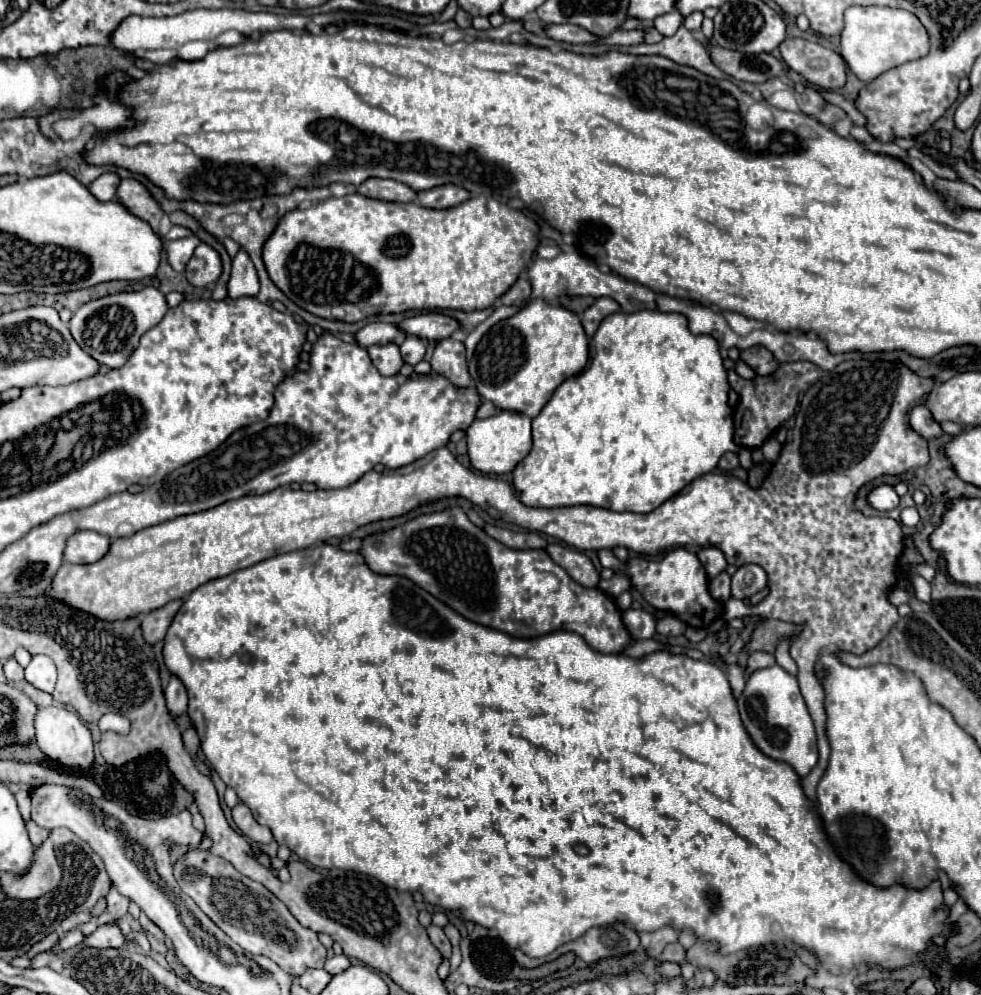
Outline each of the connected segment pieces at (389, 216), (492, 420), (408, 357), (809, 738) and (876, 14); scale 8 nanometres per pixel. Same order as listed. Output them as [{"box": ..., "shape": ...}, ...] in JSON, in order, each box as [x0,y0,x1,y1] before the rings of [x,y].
[{"box":[263,193,539,323],"shape":[[[351,193],[345,197],[329,197],[317,205],[311,205],[309,209],[293,209],[289,211],[273,231],[271,239],[267,239],[263,247],[263,261],[269,271],[269,277],[273,283],[301,309],[323,317],[323,319],[339,319],[347,323],[357,323],[363,317],[379,315],[379,313],[403,313],[403,311],[421,311],[425,309],[461,309],[461,311],[475,311],[475,309],[487,309],[499,299],[519,277],[521,271],[529,267],[533,261],[535,249],[539,245],[539,225],[523,215],[517,209],[511,209],[505,203],[499,203],[491,197],[479,195],[473,199],[467,199],[465,203],[449,209],[427,209],[417,203],[391,203],[391,201],[379,201],[371,197],[363,197],[359,193]]]},{"box":[467,411,531,475],"shape":[[[499,411],[487,419],[475,419],[467,429],[467,447],[471,465],[487,475],[511,473],[519,461],[531,451],[531,419],[515,411]]]},{"box":[401,335,425,365],"shape":[[[407,335],[405,341],[401,343],[401,355],[405,363],[417,365],[425,355],[425,343],[421,339],[415,339],[413,335]]]},{"box":[739,665,817,775],"shape":[[[773,665],[767,669],[757,669],[749,675],[747,687],[739,697],[739,713],[745,729],[749,731],[753,743],[769,757],[789,763],[799,775],[807,775],[817,763],[817,737],[813,729],[813,719],[807,711],[805,699],[799,691],[797,677],[789,675],[783,667]]]},{"box":[841,5,929,83],"shape":[[[851,5],[845,11],[845,27],[841,31],[841,55],[847,61],[849,69],[865,83],[877,79],[881,73],[919,59],[929,51],[929,37],[921,21],[905,11],[879,5]]]}]

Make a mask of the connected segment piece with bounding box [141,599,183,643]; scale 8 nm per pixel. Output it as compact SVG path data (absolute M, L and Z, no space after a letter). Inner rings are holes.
M177 599L177 601L169 601L167 605L155 609L155 611L149 611L145 615L145 619L141 621L141 627L143 627L143 637L147 639L147 643L157 643L165 637L173 617L177 615L177 611L181 609L183 601Z

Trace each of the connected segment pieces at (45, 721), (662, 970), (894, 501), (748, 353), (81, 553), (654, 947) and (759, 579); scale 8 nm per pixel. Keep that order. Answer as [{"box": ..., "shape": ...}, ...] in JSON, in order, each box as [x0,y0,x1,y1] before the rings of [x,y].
[{"box":[35,707,93,769],"shape":[[[63,707],[39,709],[35,715],[35,737],[37,737],[39,749],[53,761],[59,761],[63,765],[79,765],[81,769],[87,769],[93,763],[91,731],[79,719],[79,715],[69,709],[63,709]]]},{"box":[657,961,681,979],"shape":[[[663,961],[657,965],[657,971],[661,977],[667,977],[667,979],[673,979],[673,977],[679,977],[681,975],[681,967],[677,963],[671,963],[671,961]]]},{"box":[867,485,899,513],"shape":[[[881,485],[881,487],[875,487],[875,489],[869,493],[867,501],[869,501],[877,511],[885,513],[885,511],[891,511],[891,509],[895,509],[895,507],[899,505],[899,495],[895,493],[895,489],[893,489],[891,485]]]},{"box":[741,347,777,375],"shape":[[[749,347],[745,351],[741,351],[741,359],[757,373],[757,375],[771,375],[771,371],[775,371],[777,361],[771,355],[771,351],[767,351],[765,347]]]},{"box":[65,531,111,563],"shape":[[[79,531],[67,541],[65,561],[69,563],[95,563],[109,551],[111,539],[95,531]]]},{"box":[639,927,679,959],"shape":[[[663,927],[663,929],[657,929],[653,933],[641,933],[639,937],[641,937],[641,945],[649,953],[649,957],[657,959],[663,953],[665,945],[677,943],[679,933],[673,927]]]},{"box":[731,565,767,599],"shape":[[[743,565],[731,579],[731,595],[735,599],[749,599],[767,587],[767,573],[759,565]]]}]

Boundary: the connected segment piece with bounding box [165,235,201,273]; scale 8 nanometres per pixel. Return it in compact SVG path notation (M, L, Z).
M193 235L193 237L185 237L185 239L177 239L177 241L167 241L167 257L169 257L169 263L175 271L185 271L195 247L199 245L201 241Z

